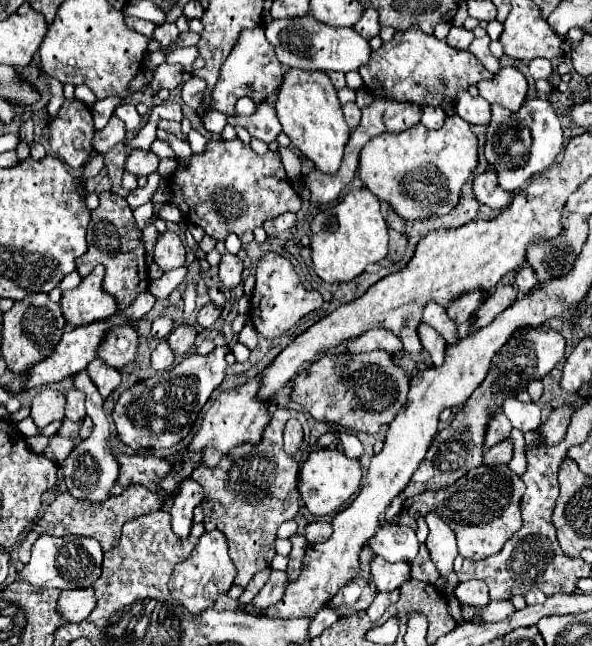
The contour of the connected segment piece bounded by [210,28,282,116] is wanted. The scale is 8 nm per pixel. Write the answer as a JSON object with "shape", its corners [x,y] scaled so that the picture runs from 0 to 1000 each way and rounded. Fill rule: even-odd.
{"shape":[[[429,43],[405,53],[405,62],[395,74],[395,80],[378,96],[378,118],[368,121],[361,139],[358,139],[358,167],[382,176],[399,180],[399,155],[409,149],[426,152],[432,161],[456,152],[470,133],[476,130],[476,99],[466,93],[466,84],[459,80],[459,71],[453,68],[446,56],[446,43]]]}

